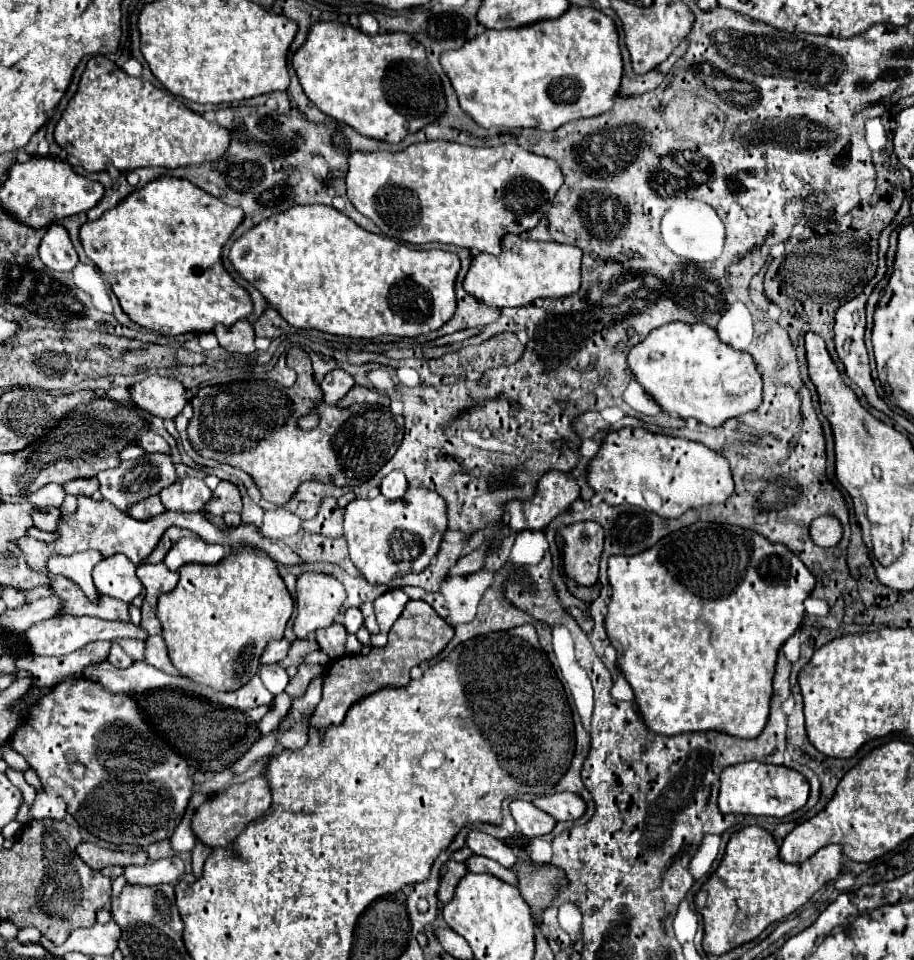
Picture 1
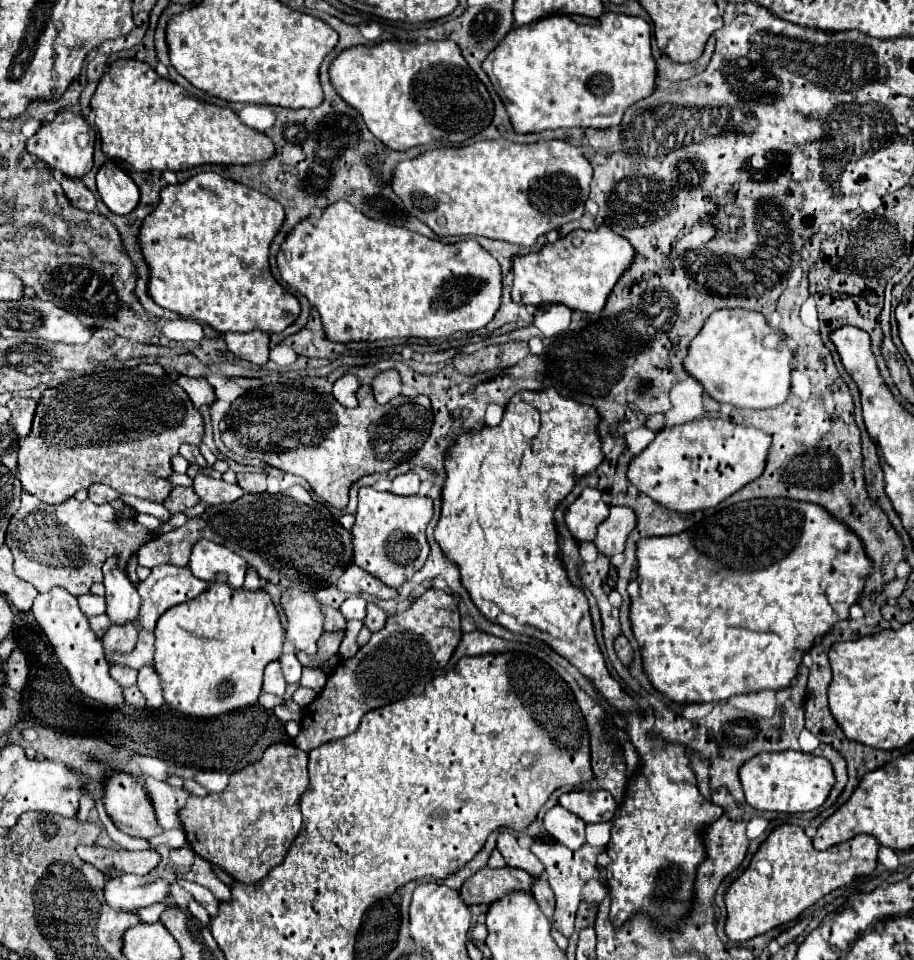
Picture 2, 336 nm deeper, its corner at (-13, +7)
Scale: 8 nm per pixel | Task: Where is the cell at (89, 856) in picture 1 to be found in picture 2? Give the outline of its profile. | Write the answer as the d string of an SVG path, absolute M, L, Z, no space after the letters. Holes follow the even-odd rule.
M77 847L77 855L85 861L97 867L107 877L121 877L125 873L133 875L147 875L151 873L161 857L155 849L147 851L127 851L127 849L107 849L107 847Z

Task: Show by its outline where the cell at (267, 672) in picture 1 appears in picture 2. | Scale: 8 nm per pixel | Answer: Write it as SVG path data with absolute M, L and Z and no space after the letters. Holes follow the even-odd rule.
M283 653L279 657L279 663L281 663L281 671L285 675L285 681L287 683L299 683L301 679L301 663L297 659L295 653Z

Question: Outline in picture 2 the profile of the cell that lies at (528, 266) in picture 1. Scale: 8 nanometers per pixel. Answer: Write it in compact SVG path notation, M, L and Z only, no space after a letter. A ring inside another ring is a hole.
M597 227L593 231L575 229L567 237L547 243L539 253L529 253L513 261L513 301L523 305L563 303L569 309L599 313L605 307L607 295L613 291L617 279L631 267L635 249L627 239L615 235L611 227Z

